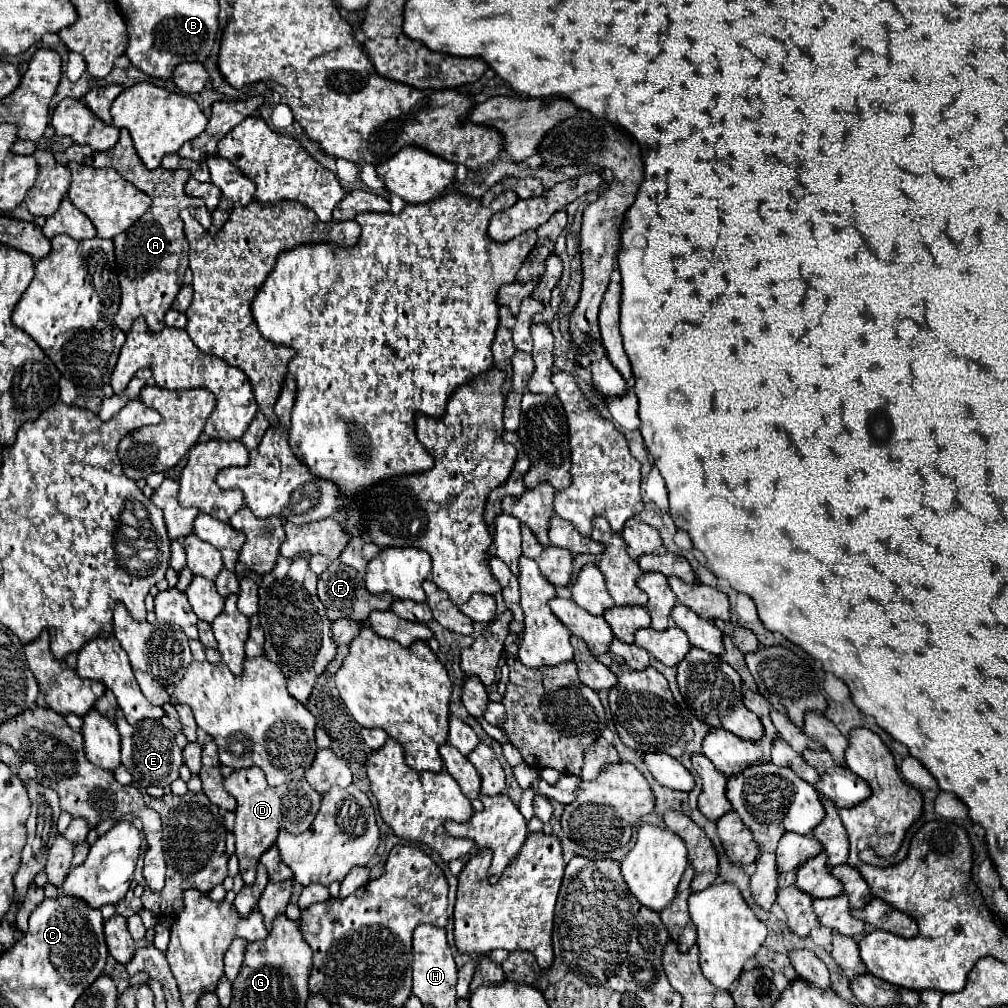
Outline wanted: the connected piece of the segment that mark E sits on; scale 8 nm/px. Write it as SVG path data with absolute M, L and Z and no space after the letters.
M118 708L116 726L118 726L120 738L122 738L122 750L120 750L122 764L144 788L148 788L148 786L166 788L178 778L178 770L184 764L182 750L178 748L174 734L168 728L164 728L160 720L142 720L136 726L130 726L126 722L122 710Z

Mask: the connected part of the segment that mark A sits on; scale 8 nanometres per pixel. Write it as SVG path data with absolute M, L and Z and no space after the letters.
M124 128L120 130L120 140L114 148L106 152L94 152L90 158L84 160L84 164L92 168L114 168L120 172L124 180L128 180L130 184L134 184L136 188L140 188L152 198L150 210L144 216L140 216L126 232L112 238L114 256L120 270L118 280L120 280L120 292L122 292L120 310L114 316L114 322L122 332L128 332L132 326L132 320L136 320L138 316L144 316L150 330L160 332L166 326L164 314L172 306L172 300L178 294L178 290L182 288L182 278L178 270L187 269L189 265L189 244L184 238L184 224L178 212L180 208L206 208L206 206L202 204L202 200L186 196L184 184L190 178L188 172L184 170L170 172L164 168L148 170L138 158L138 154L134 152L130 134Z

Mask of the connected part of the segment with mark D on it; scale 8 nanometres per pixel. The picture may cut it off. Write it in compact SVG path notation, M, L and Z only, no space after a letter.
M252 766L248 770L238 770L224 780L224 788L228 794L236 798L236 824L234 824L234 838L236 838L236 856L240 860L240 876L246 886L254 884L256 866L260 856L276 842L278 830L286 828L290 834L302 834L310 828L316 812L320 810L320 794L310 788L306 780L282 784L270 788L260 768Z

